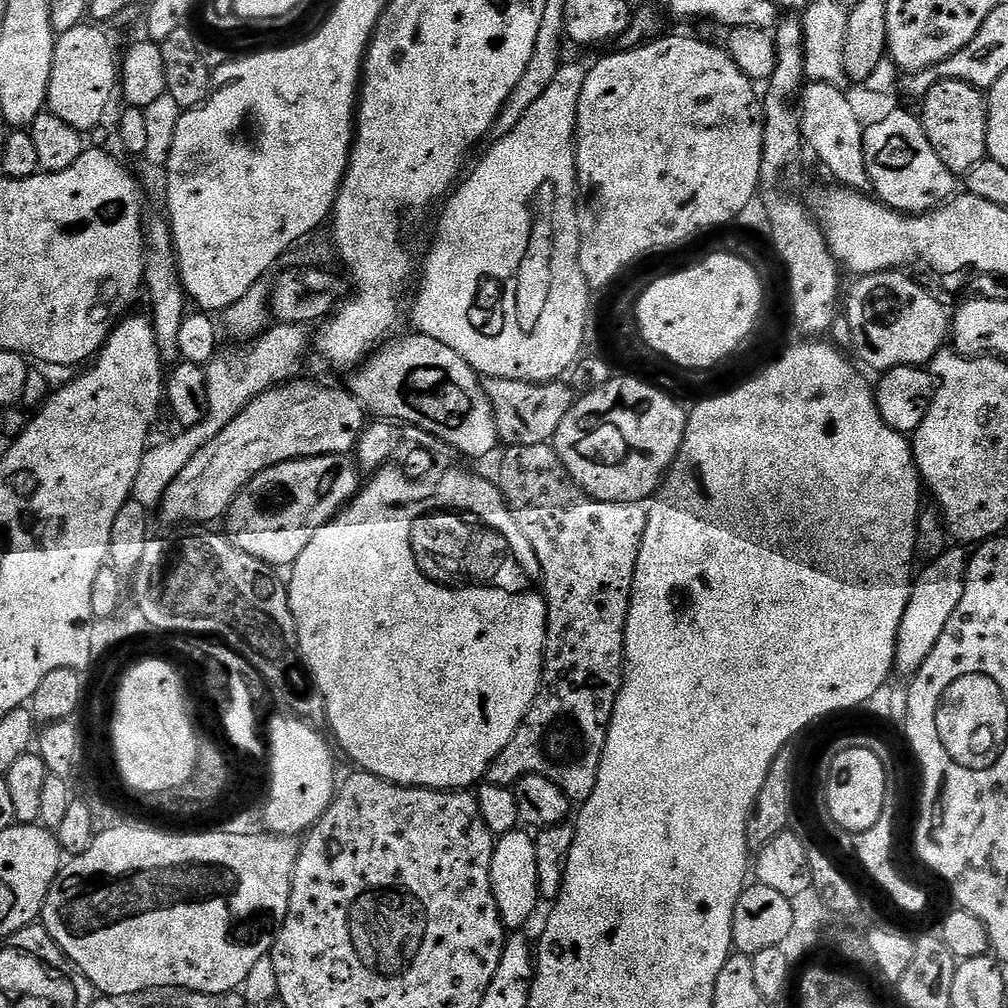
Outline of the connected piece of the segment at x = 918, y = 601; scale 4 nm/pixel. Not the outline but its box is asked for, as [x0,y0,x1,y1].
[896,547,969,678]

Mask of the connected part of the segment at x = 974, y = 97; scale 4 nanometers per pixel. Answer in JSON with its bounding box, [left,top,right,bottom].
[922,79,989,178]

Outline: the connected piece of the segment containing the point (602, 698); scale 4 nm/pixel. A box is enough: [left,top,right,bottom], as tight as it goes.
[487,443,649,802]

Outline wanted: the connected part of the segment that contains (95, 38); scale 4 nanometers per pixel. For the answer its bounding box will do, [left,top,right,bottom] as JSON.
[47,22,118,134]

